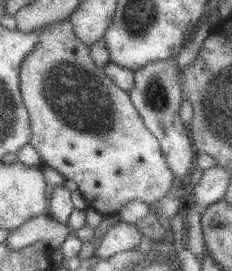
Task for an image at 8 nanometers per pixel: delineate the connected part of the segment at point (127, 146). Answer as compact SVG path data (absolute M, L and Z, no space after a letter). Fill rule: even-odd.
M70 19L57 21L47 25L45 28L40 28L40 33L40 43L23 64L20 78L22 79L23 96L26 100L27 108L30 110L32 129L34 130L32 144L35 145L35 148L38 148L39 154L43 157L46 166L58 171L66 179L75 181L88 204L102 213L103 216L119 213L120 210L125 208L125 205L134 200L148 202L150 205L163 200L172 191L177 179L176 174L169 166L162 142L154 131L149 130L138 107L135 106L131 93L128 90L123 90L123 87L119 86L114 79L107 75L105 69L95 63L94 55L92 54L92 45L83 42L83 39L78 37L74 29L74 23Z

